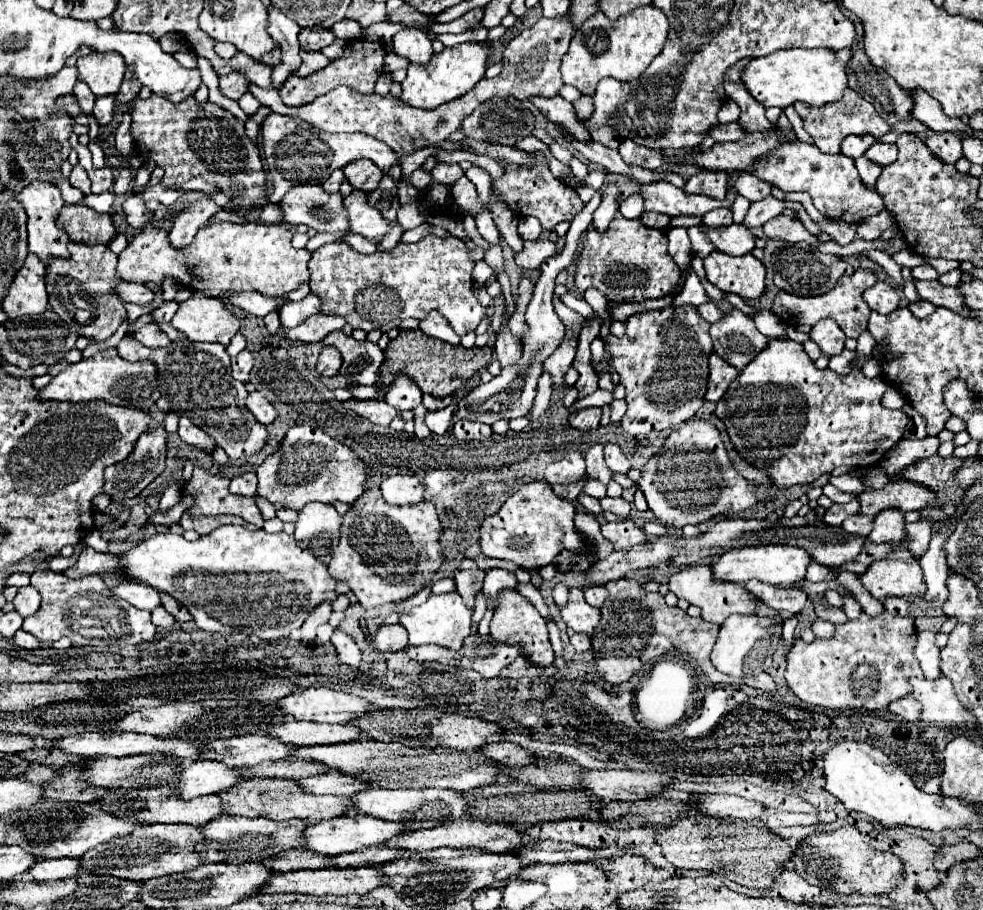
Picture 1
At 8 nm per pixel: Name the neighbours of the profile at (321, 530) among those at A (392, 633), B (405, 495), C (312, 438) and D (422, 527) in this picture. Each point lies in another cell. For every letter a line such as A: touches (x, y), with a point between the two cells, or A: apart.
A: apart
B: apart
C: touches (314, 501)
D: touches (340, 534)

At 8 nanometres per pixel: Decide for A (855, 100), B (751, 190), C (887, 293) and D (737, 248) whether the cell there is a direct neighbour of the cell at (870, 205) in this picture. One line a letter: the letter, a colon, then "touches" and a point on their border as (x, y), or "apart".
A: touches (825, 152)
B: touches (760, 179)
C: apart
D: apart

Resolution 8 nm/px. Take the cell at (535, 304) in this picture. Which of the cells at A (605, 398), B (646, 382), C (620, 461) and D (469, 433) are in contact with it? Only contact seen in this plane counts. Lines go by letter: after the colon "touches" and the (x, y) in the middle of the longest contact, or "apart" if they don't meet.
A: apart
B: apart
C: apart
D: touches (470, 420)

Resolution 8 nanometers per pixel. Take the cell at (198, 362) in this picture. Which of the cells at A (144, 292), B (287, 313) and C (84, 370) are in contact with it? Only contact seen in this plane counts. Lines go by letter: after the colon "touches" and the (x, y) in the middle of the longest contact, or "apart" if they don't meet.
A: apart
B: apart
C: touches (144, 361)

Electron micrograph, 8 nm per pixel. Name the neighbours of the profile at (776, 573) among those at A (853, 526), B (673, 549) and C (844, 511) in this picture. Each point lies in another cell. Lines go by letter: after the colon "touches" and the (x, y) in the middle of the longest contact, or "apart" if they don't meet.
A: apart
B: touches (769, 544)
C: apart

